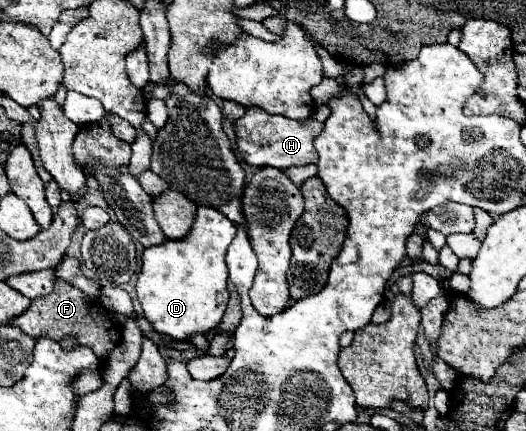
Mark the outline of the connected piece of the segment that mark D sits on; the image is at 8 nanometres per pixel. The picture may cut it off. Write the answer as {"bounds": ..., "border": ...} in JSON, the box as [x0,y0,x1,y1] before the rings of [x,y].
{"bounds":[138,206,236,342],"border":[[[200,206],[192,230],[182,240],[166,240],[160,246],[146,248],[142,254],[142,272],[138,276],[138,300],[142,304],[144,316],[152,324],[154,332],[170,336],[176,342],[188,342],[194,334],[206,334],[220,326],[226,304],[228,304],[228,268],[224,262],[226,250],[236,236],[236,224],[214,208]]]}

